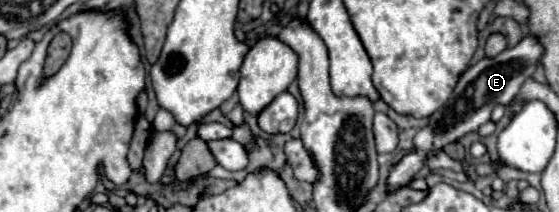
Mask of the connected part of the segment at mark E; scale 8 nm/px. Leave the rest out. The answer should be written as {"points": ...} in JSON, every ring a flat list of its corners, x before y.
{"points":[[533,34,523,36,513,48,505,48,499,56,495,58,481,58,477,64,467,68,463,76,459,78,451,98,429,116,429,124,421,128,415,136,415,146,411,152,407,152,389,172,387,176,387,192,395,192,403,186,409,186,415,174,425,166,429,156,435,156,437,152,443,150,443,146,457,142,459,138,477,132,481,124,491,120,493,106,507,106,513,102,513,98,519,94,519,86,527,82,527,78,533,78,537,66,541,64,543,58,543,44,539,38]]}

